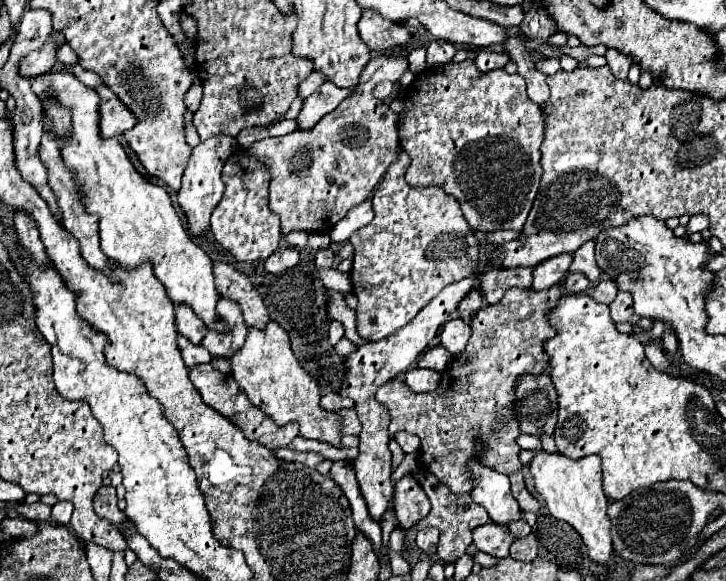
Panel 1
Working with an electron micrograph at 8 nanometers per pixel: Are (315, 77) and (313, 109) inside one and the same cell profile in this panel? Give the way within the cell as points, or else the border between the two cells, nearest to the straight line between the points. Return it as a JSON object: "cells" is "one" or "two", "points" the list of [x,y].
{"cells":"two","points":[[304,99],[308,98],[308,96],[311,96],[314,92],[316,92],[316,90],[318,90],[318,88],[326,81]]}

